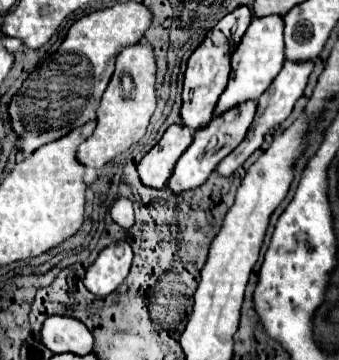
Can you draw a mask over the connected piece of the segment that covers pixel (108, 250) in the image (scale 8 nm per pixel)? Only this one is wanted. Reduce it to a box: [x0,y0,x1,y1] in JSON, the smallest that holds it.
[84,242,132,296]

